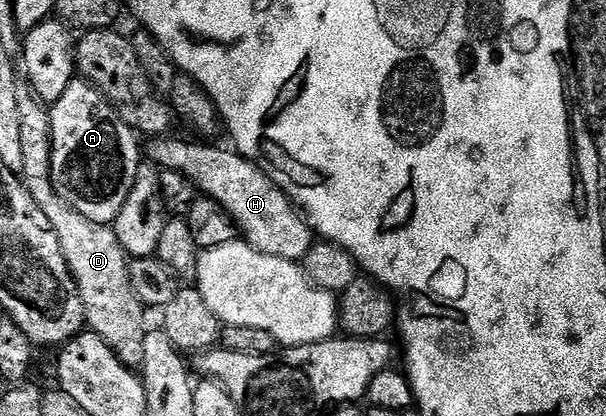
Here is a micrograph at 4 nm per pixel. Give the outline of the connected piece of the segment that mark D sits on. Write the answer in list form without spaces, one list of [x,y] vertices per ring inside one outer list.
[[[27,86],[18,88],[18,111],[20,115],[20,136],[22,141],[22,170],[18,173],[24,188],[38,202],[42,214],[56,230],[56,237],[62,246],[62,254],[72,271],[72,277],[84,303],[84,319],[87,327],[96,332],[114,350],[119,360],[133,370],[143,364],[146,334],[149,325],[144,325],[146,309],[138,294],[130,286],[130,257],[124,253],[114,230],[107,224],[90,222],[82,218],[52,188],[52,127],[50,112]]]

